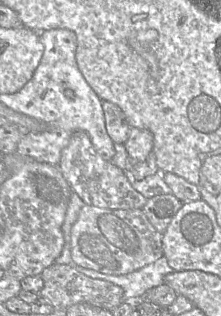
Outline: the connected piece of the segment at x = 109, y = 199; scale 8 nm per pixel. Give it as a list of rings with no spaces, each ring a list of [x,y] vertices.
[[[76,131],[71,135],[67,146],[61,152],[57,167],[73,192],[87,205],[106,209],[143,210],[147,202],[147,198],[132,187],[127,172],[106,161],[95,151],[89,135],[84,131]]]

